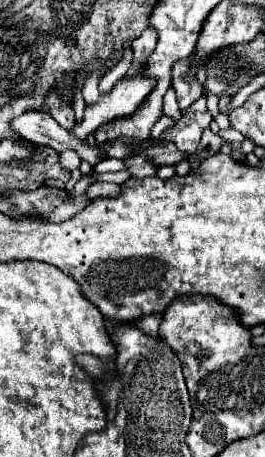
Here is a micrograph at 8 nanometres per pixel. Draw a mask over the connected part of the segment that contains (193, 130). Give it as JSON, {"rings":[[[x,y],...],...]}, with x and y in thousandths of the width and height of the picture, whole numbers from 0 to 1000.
{"rings":[[[713,245],[706,249],[691,249],[691,258],[660,271],[660,276],[645,276],[645,280],[630,280],[608,298],[600,298],[600,306],[615,306],[615,311],[653,311],[660,319],[668,319],[668,328],[683,328],[683,333],[706,333],[706,337],[728,337],[736,328],[743,328],[743,315],[751,315],[751,306],[758,306],[758,293],[766,293],[766,284],[774,280],[789,280],[789,271],[796,271],[796,249],[789,245],[736,245],[736,249],[721,249],[713,254]]]}

